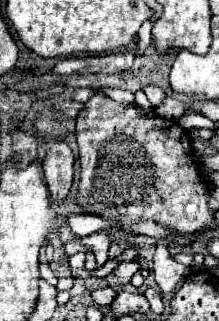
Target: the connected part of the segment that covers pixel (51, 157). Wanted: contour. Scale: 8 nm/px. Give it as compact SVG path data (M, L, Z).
M51 142L45 144L45 158L43 158L43 170L45 170L45 184L49 190L51 202L63 204L73 182L73 154L71 148L63 142Z

